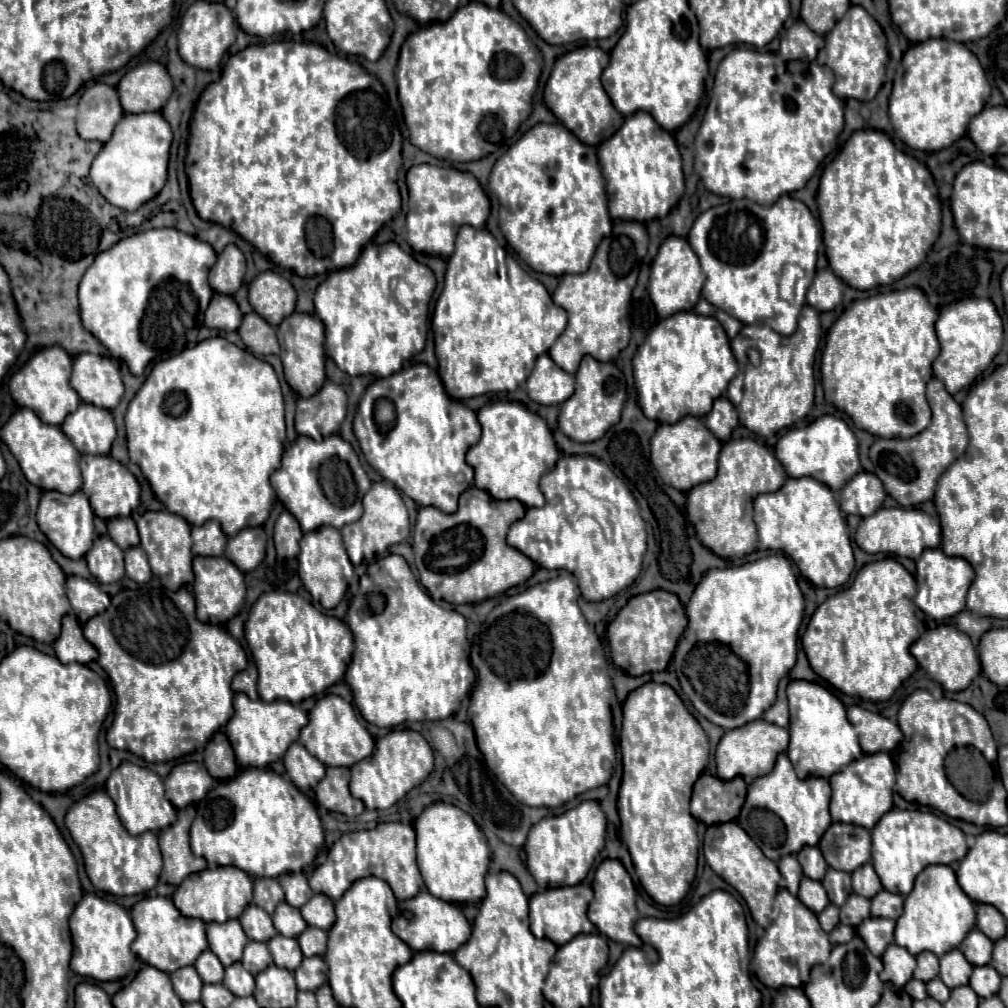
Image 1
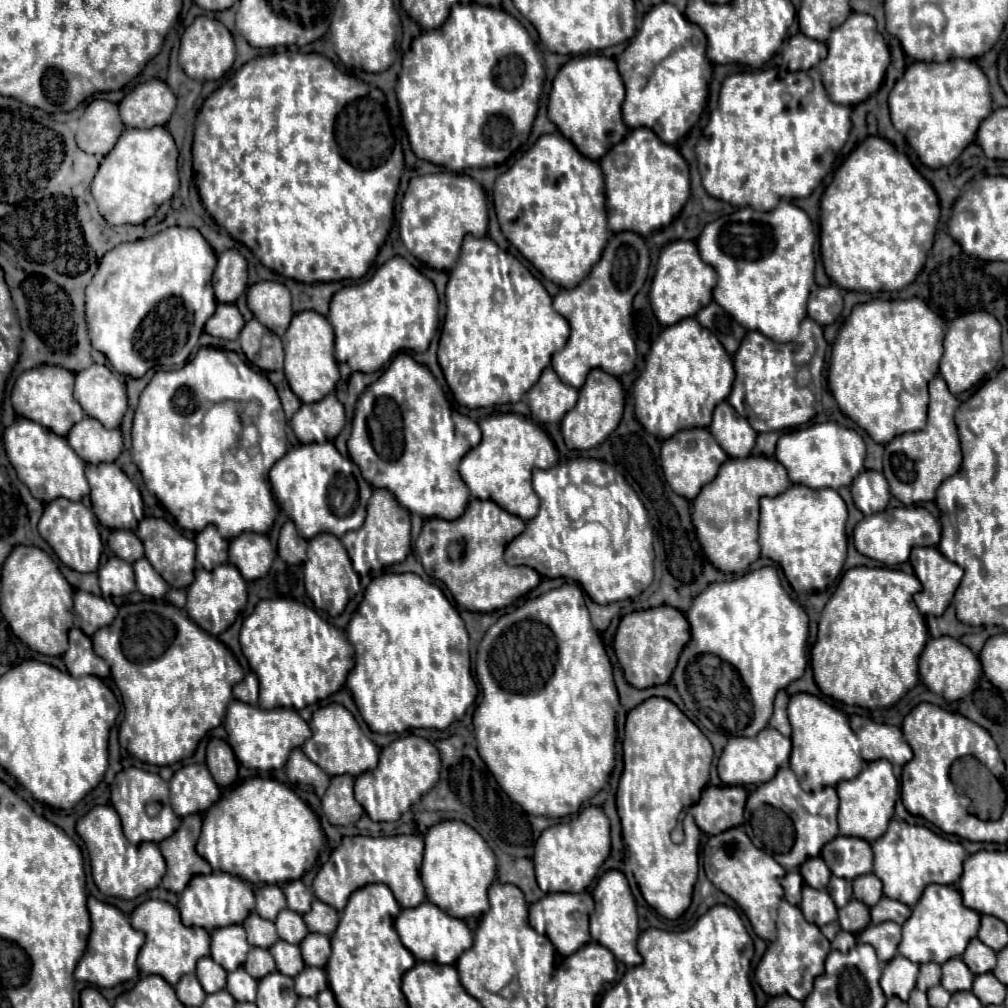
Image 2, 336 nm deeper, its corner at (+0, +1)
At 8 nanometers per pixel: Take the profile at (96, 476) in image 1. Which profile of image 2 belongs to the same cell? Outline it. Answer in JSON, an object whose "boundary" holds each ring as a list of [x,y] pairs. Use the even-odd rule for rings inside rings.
{"boundary":[[[116,463],[86,465],[86,479],[90,483],[92,509],[98,521],[110,529],[136,531],[138,521],[132,513],[130,491],[134,483]]]}

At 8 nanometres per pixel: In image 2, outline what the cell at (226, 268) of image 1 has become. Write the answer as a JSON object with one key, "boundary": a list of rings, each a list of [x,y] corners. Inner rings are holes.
{"boundary":[[[228,249],[218,257],[212,285],[214,295],[220,303],[234,303],[246,291],[248,287],[246,259],[236,249]]]}

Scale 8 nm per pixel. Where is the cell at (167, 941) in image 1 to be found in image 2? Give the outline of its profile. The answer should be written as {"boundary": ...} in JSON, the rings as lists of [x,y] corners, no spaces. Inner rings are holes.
{"boundary":[[[148,899],[134,909],[130,915],[132,927],[140,929],[146,935],[146,943],[138,953],[138,969],[144,975],[162,975],[170,985],[176,985],[178,979],[186,973],[194,973],[196,961],[210,953],[210,937],[202,927],[186,927],[180,921],[178,909],[160,899]]]}

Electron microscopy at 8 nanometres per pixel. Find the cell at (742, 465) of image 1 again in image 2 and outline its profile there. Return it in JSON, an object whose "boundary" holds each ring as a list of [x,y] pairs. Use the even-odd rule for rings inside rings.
{"boundary":[[[750,455],[746,459],[728,459],[722,463],[716,479],[692,501],[692,523],[698,541],[716,569],[724,573],[746,571],[748,565],[760,557],[758,501],[760,497],[780,495],[786,487],[790,487],[790,479],[774,457]]]}

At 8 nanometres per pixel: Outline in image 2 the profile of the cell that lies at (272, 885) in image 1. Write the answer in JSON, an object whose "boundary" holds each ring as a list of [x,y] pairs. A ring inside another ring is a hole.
{"boundary":[[[260,885],[256,887],[256,911],[264,919],[274,921],[276,915],[286,909],[286,897],[278,885]]]}

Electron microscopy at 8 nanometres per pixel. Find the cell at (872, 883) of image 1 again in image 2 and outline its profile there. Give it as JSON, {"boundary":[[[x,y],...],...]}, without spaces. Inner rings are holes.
{"boundary":[[[874,873],[860,875],[852,883],[854,883],[854,897],[858,901],[866,903],[868,907],[872,907],[874,903],[878,903],[878,899],[884,895],[882,893],[882,881]]]}

